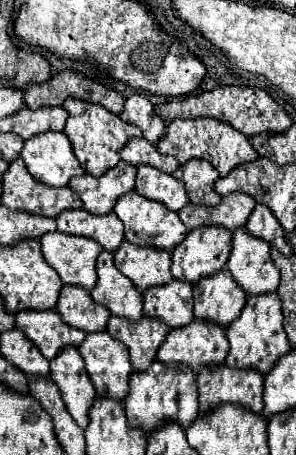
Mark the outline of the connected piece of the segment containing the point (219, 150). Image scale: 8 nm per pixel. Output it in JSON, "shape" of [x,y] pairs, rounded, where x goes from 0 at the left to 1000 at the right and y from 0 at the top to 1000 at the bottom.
{"shape":[[[588,262],[568,275],[561,297],[534,310],[527,327],[547,341],[595,345],[608,363],[622,363],[642,349],[689,349],[743,380],[743,389],[770,385],[804,363],[872,349],[872,336],[851,327],[845,305],[831,297],[818,297],[770,270],[750,270],[730,262]]]}

